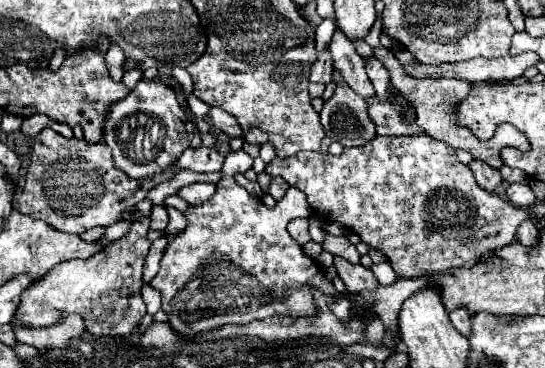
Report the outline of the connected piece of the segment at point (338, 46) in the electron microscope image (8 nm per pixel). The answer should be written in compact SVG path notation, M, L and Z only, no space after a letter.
M337 30L333 34L329 52L335 62L335 68L341 68L345 82L351 86L351 90L355 90L359 96L363 96L363 100L373 98L375 90L365 72L365 60L355 52L355 48L345 38L345 34L341 34L341 30Z

